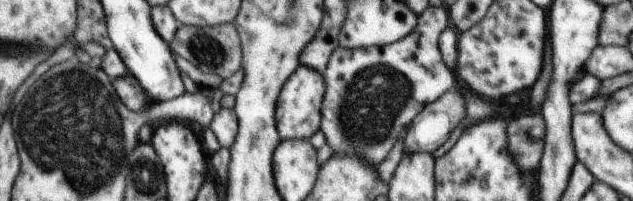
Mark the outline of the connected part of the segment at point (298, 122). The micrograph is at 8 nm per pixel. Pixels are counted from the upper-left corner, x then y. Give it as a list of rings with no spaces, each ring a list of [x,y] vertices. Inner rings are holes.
[[[300,65],[285,81],[275,105],[275,125],[281,141],[307,141],[320,130],[321,105],[325,95],[323,74],[306,65]]]

